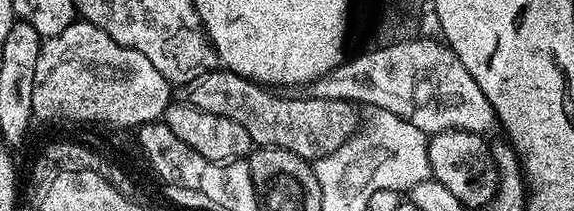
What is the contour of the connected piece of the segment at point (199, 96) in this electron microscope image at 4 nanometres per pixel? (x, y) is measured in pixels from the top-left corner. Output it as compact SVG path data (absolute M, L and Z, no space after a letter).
M226 68L208 71L194 82L188 83L186 90L184 101L204 109L205 112L236 121L249 133L252 145L285 148L310 162L335 152L355 136L361 124L361 116L359 112L357 114L358 109L354 103L302 96L279 96L277 94L280 93Z

